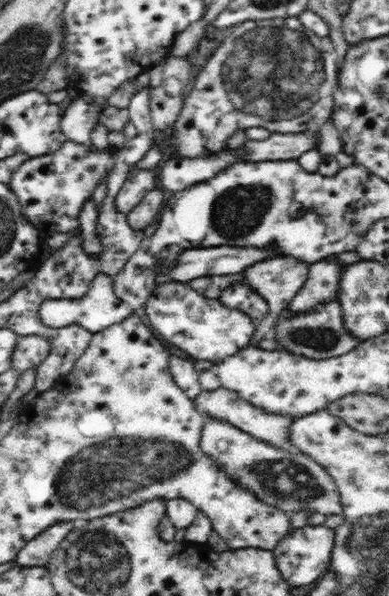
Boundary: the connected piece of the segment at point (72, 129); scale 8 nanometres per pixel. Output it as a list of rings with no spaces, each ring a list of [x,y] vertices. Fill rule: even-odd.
[[[67,99],[64,103],[63,116],[60,122],[61,132],[66,136],[66,141],[72,141],[83,146],[89,146],[97,152],[98,149],[91,143],[91,130],[94,129],[99,120],[100,111],[95,106],[91,106],[82,99]]]

